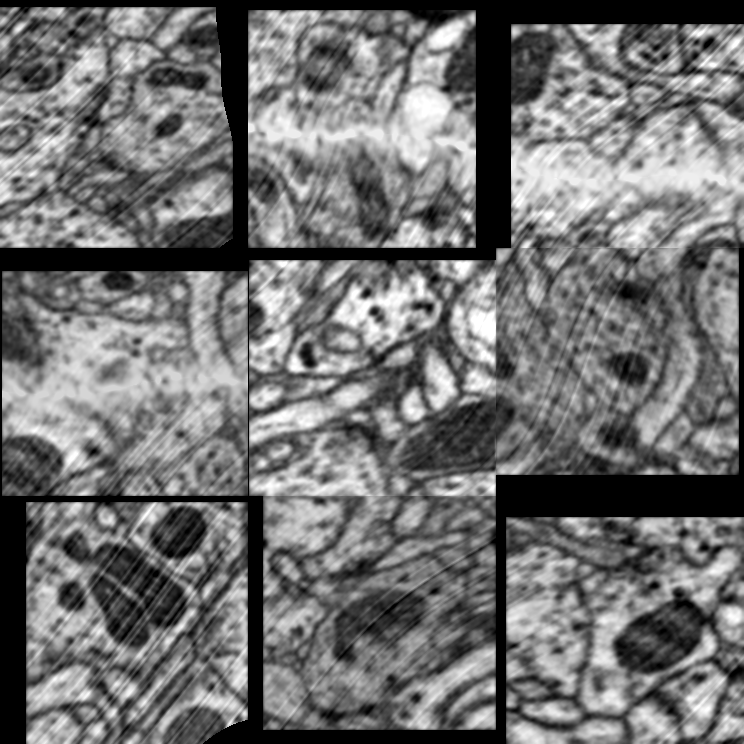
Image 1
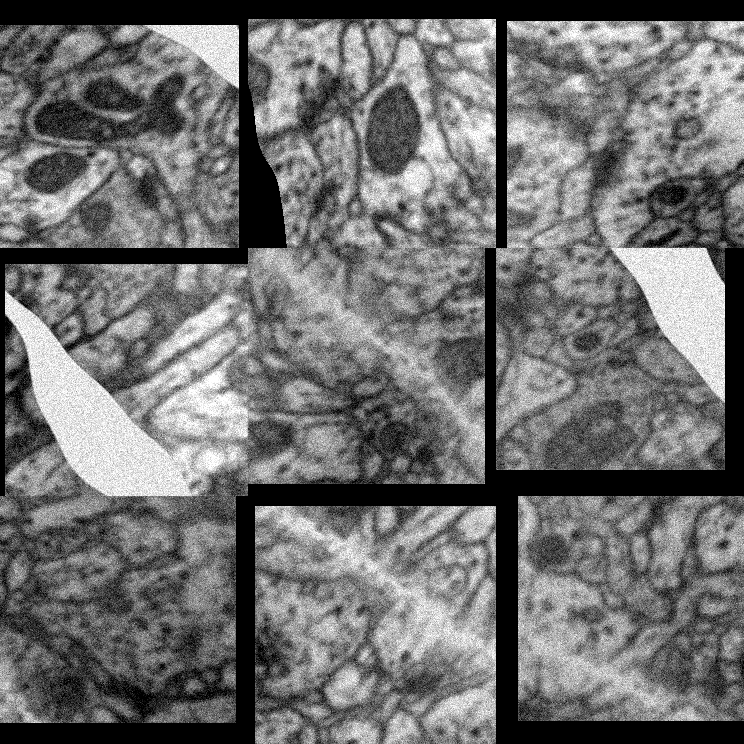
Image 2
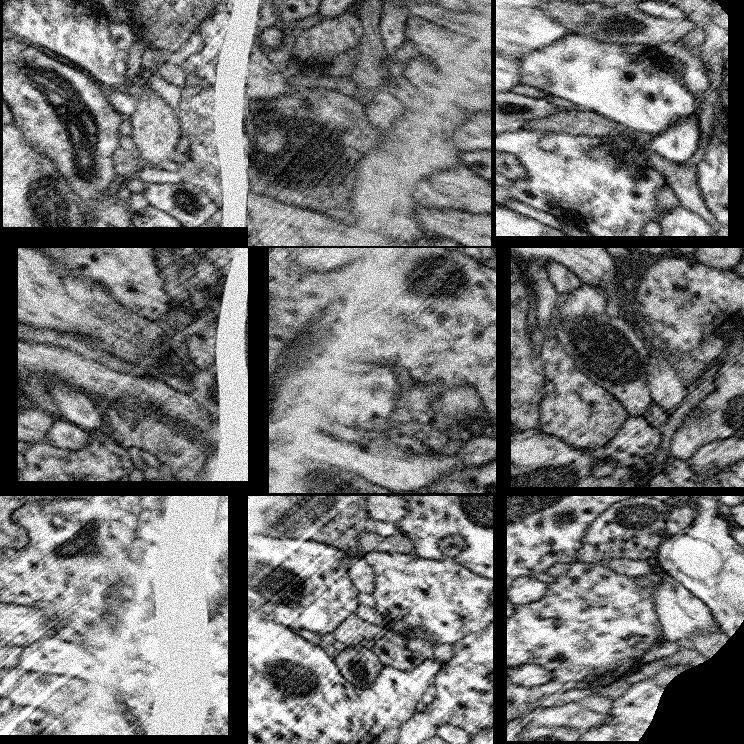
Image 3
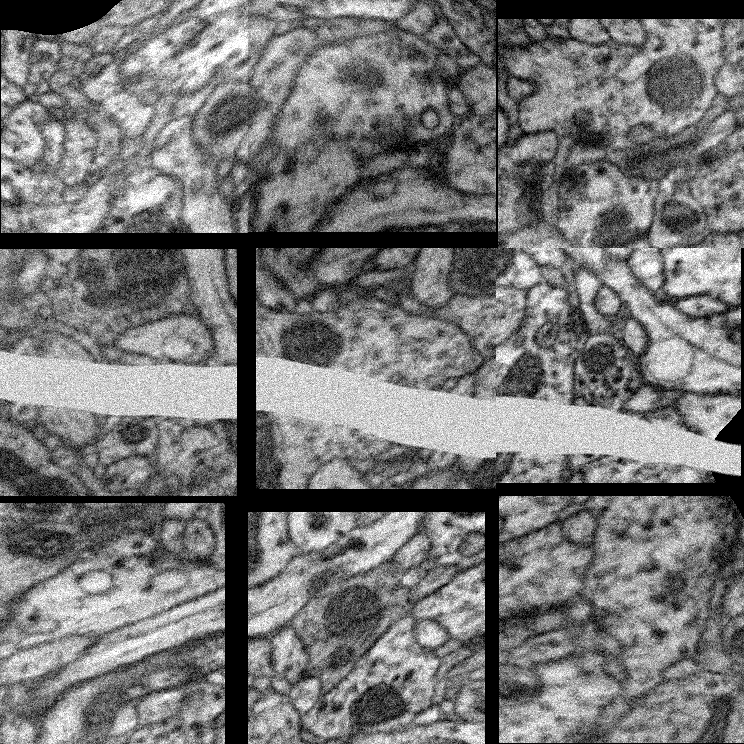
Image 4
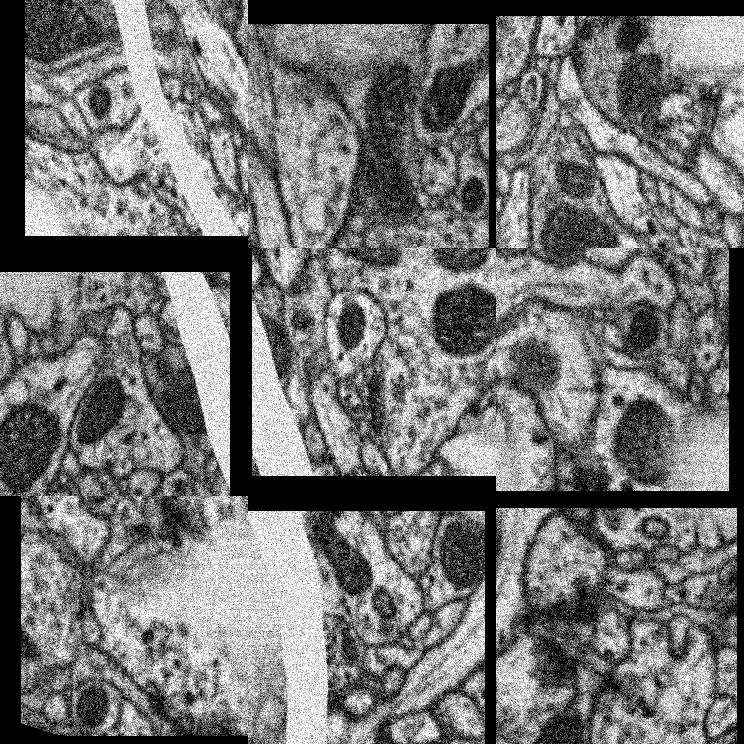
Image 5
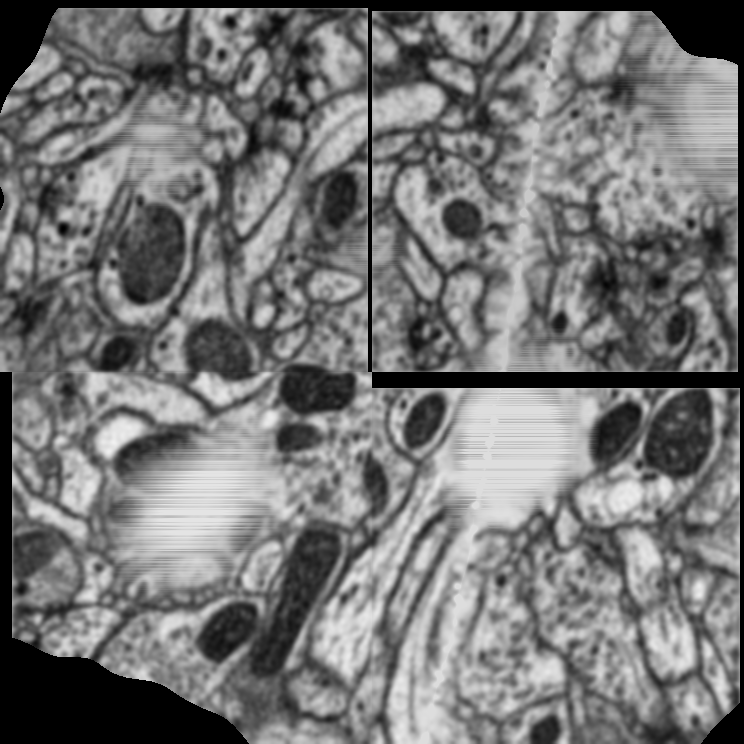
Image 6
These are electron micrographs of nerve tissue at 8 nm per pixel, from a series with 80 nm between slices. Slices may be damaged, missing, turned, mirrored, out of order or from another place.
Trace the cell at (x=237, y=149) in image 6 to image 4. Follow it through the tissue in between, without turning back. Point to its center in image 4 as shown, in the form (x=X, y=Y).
(x=485, y=90)

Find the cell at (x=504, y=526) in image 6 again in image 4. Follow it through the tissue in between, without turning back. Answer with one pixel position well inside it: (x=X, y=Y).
(x=289, y=658)

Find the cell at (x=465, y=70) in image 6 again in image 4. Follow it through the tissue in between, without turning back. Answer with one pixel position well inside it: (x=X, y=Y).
(x=645, y=262)

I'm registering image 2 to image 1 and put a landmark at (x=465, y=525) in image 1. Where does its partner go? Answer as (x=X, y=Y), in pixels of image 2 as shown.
(x=598, y=559)

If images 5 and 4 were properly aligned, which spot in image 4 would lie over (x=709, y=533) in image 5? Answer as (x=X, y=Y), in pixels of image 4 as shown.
(x=422, y=22)

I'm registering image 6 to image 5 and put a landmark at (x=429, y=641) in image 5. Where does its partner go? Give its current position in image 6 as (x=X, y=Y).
(x=399, y=142)

